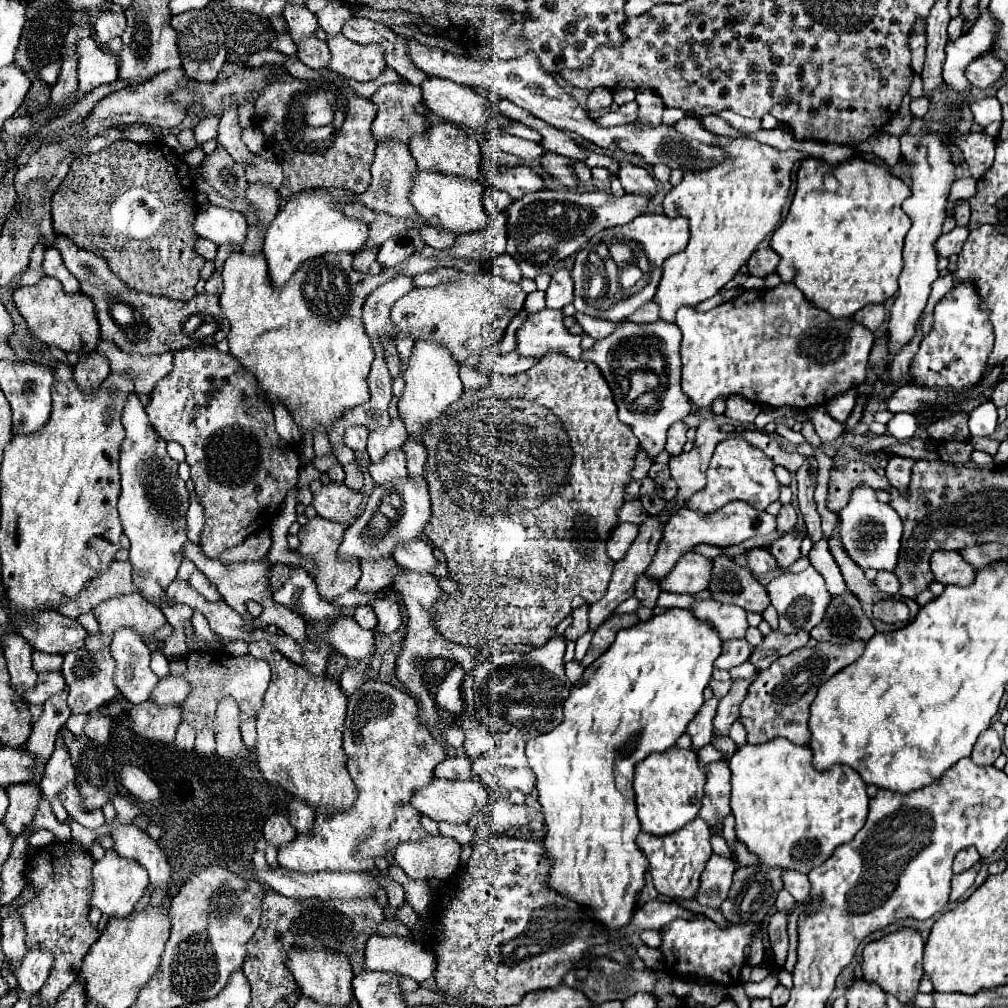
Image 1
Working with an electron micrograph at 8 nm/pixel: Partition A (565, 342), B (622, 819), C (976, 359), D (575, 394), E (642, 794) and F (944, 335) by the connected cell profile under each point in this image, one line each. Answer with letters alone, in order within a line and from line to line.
A
B
C F
D
E

